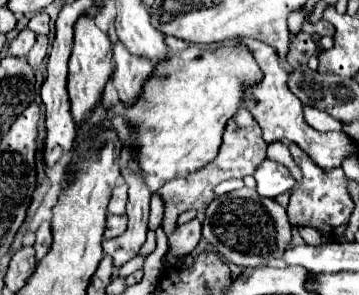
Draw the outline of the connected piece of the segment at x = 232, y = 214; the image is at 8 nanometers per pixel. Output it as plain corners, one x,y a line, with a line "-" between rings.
241,188
215,198
205,210
203,236
231,264
241,268
263,266
281,258
291,242
291,224
287,212
275,200
259,198
257,190

